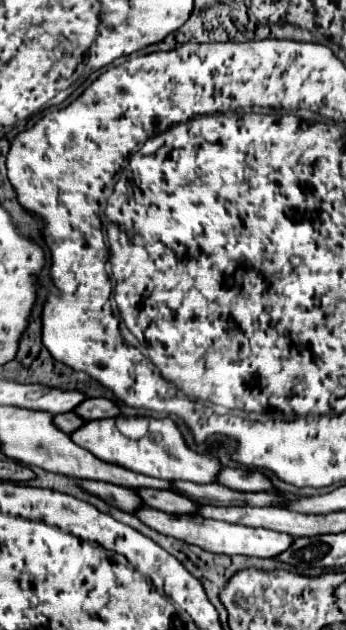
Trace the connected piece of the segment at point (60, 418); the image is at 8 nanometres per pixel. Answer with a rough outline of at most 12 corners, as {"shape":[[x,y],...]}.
{"shape":[[75,412],[55,414],[55,426],[69,434],[85,420]]}

